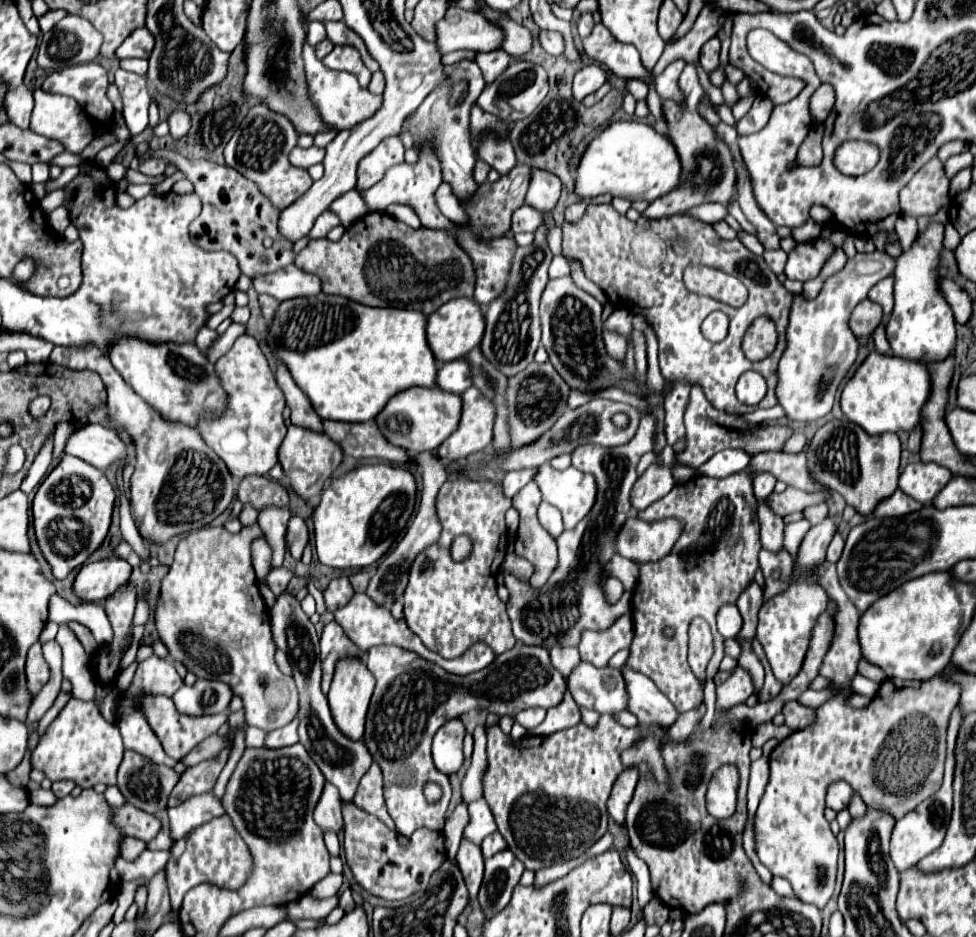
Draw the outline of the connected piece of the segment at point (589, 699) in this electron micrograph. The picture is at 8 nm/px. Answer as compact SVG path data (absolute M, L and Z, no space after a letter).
M580 662L568 676L568 690L578 706L596 710L598 714L628 710L628 692L620 670L594 668L588 662Z

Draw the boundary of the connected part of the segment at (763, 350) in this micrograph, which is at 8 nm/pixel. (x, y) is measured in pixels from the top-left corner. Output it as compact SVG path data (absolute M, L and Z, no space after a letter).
M758 318L752 322L744 336L744 354L748 360L762 360L766 358L776 346L776 328L770 318Z

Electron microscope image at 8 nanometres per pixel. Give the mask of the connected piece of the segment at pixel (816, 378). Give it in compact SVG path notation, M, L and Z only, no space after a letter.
M878 250L870 254L858 252L854 258L848 258L840 272L826 278L816 298L808 300L802 294L794 294L786 328L786 350L776 372L776 398L786 418L814 422L832 410L836 390L858 356L858 338L848 326L850 314L866 298L868 290L888 274L892 274L892 258L888 254Z

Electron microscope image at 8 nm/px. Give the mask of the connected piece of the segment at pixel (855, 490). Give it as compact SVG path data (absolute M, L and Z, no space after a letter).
M846 418L832 420L818 428L806 446L806 470L810 480L818 486L830 486L842 494L846 504L854 506L856 512L864 516L872 514L872 506L898 488L898 468L900 440L896 434L870 436Z

